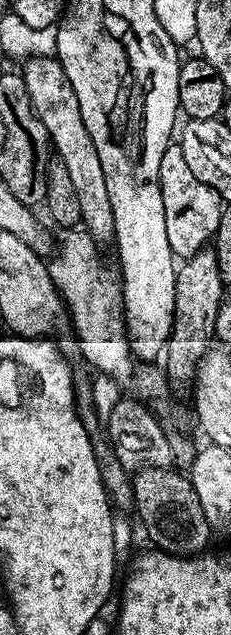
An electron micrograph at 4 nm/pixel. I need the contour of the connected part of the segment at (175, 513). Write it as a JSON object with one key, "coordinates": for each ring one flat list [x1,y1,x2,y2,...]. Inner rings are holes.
{"coordinates":[[175,467,141,468,132,476,132,501,134,512,140,515,140,524,153,549,168,552,171,556,199,556,207,549,204,547,207,546,208,539,214,536,214,529,206,522,206,514,202,514,202,502,198,502,198,494,191,479]]}

